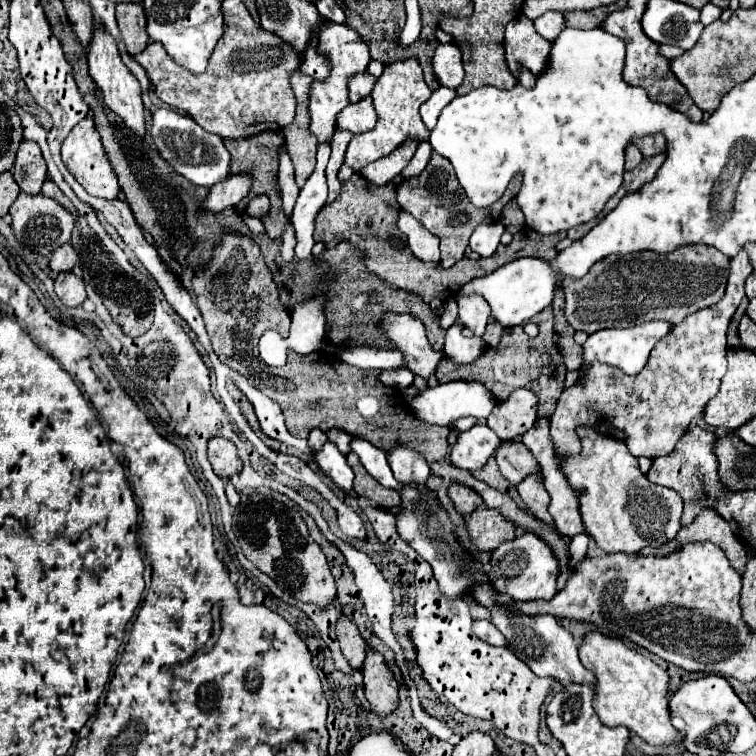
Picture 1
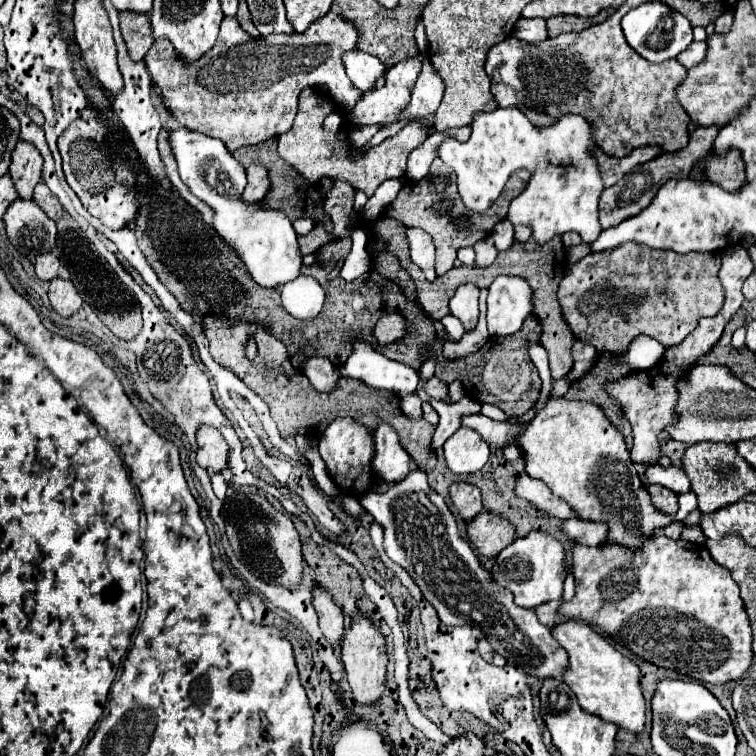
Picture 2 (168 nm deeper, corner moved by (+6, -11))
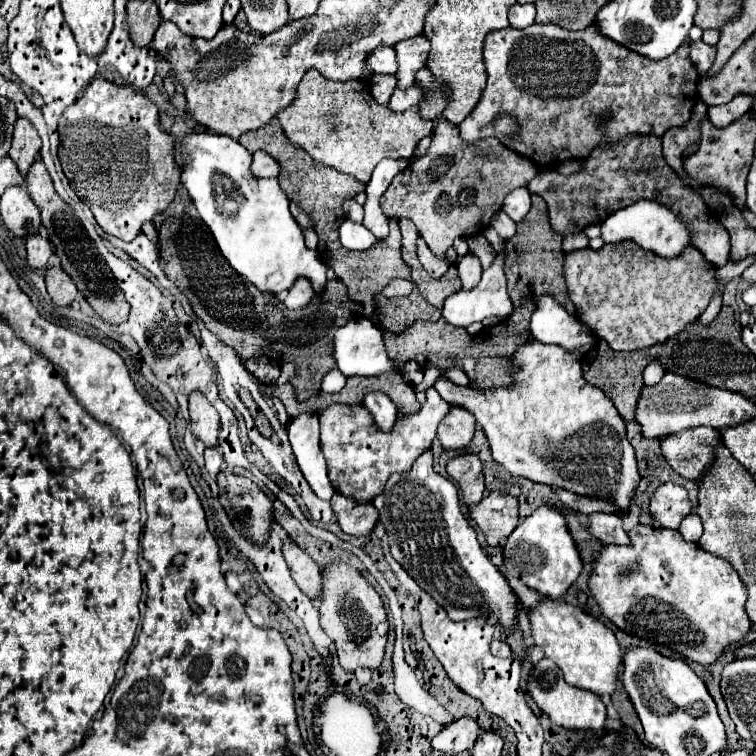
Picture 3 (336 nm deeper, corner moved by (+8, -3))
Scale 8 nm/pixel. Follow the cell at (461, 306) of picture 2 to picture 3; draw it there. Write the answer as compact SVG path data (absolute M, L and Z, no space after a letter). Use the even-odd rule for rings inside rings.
M474 254L460 256L456 260L456 268L458 268L458 274L460 274L460 280L462 280L462 288L464 290L470 290L470 288L474 288L480 282L482 266L480 266L480 260Z

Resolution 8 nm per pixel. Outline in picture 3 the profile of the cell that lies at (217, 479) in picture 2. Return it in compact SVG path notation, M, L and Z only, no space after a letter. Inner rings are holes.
M204 448L204 458L206 458L206 468L210 474L218 474L222 466L222 454L216 448Z

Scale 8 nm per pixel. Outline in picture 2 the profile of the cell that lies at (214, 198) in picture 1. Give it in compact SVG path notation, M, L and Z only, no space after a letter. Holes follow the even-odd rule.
M254 164L246 168L246 178L248 178L248 184L242 192L242 202L244 204L256 204L266 196L270 180L266 176L266 170L262 166L254 166Z

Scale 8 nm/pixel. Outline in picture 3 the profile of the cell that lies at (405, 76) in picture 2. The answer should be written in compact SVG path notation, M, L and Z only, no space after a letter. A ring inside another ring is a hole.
M416 36L396 44L394 48L398 54L398 72L396 72L398 86L408 88L414 84L414 76L420 70L420 66L426 64L430 52L430 40L424 36Z

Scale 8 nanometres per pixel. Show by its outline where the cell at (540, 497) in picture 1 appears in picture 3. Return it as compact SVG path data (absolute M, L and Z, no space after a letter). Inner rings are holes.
M638 524L628 534L632 540L630 546L604 546L592 568L590 592L600 606L602 618L612 620L620 630L628 634L646 638L648 642L658 646L668 646L680 656L702 666L714 664L724 648L744 638L744 634L752 626L744 606L748 592L738 572L724 558L712 556L698 544L686 542L678 530L654 530Z

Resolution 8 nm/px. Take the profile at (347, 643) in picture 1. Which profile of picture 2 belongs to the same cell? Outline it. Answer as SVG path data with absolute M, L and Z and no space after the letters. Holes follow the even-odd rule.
M322 588L314 590L314 608L318 612L320 630L322 630L324 638L330 642L330 646L340 648L342 634L346 630L342 610L332 602L332 596Z

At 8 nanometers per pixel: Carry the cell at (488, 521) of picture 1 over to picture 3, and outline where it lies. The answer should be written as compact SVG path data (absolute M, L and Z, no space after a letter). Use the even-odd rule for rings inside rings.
M488 492L470 508L470 518L482 530L490 546L502 546L518 526L518 500L508 492Z

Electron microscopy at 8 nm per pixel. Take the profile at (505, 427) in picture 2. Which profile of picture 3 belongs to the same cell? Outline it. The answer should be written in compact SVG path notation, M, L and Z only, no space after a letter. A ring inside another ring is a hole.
M429 388L425 391L426 404L412 416L398 416L392 432L382 432L372 414L364 406L330 404L324 408L320 418L320 448L328 462L328 478L338 494L344 494L356 504L368 504L378 494L384 492L384 484L394 472L408 472L414 460L432 448L436 438L436 428L440 420L448 414L450 404L440 398L440 394Z

